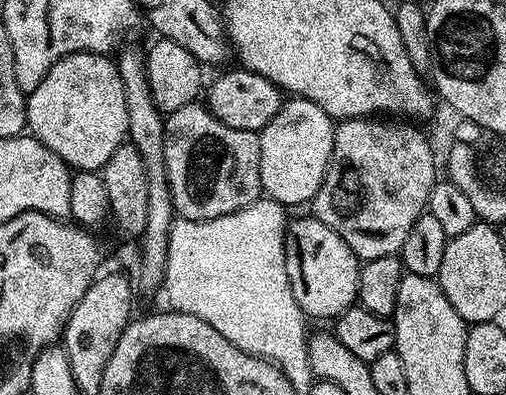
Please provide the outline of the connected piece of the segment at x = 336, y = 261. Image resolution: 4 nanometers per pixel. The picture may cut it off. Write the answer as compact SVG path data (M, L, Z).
M315 216L296 218L284 228L284 255L286 276L294 292L294 300L309 319L329 318L335 320L342 312L357 305L358 284L360 283L361 259L348 247L346 240L326 228Z

